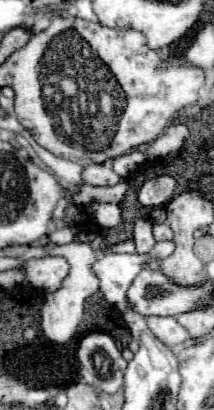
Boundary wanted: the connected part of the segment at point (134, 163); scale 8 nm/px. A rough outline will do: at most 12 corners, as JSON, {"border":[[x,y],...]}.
{"border":[[138,149],[120,155],[114,171],[128,177],[146,161]]}

